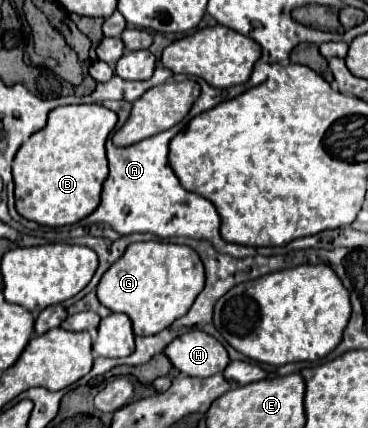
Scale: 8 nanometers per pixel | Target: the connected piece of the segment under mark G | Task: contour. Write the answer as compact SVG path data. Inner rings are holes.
M135 242L97 284L97 298L111 312L129 316L137 336L151 336L187 314L199 290L205 286L205 272L195 250L169 242Z

